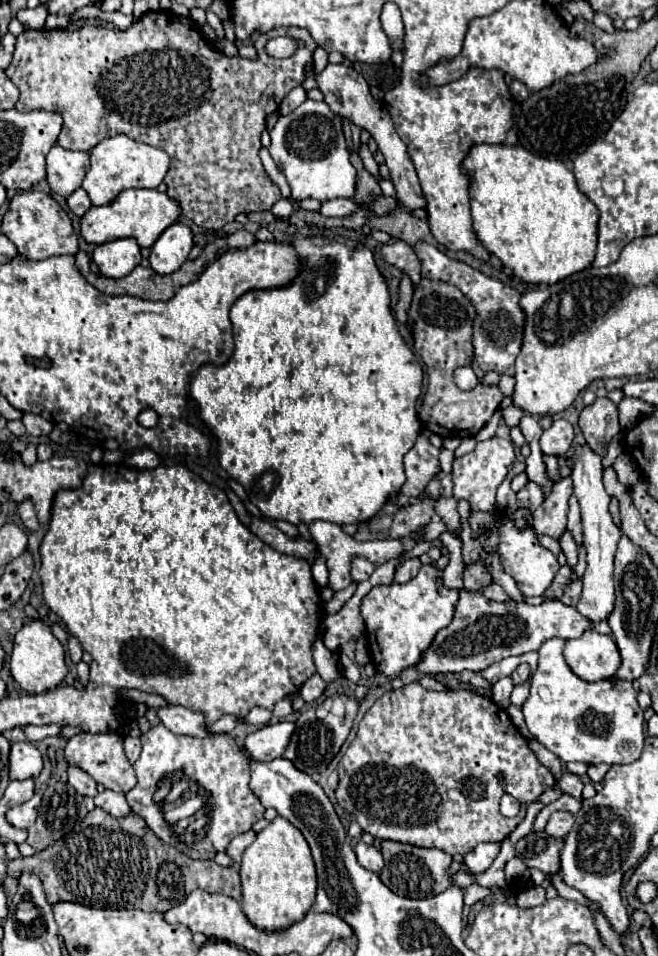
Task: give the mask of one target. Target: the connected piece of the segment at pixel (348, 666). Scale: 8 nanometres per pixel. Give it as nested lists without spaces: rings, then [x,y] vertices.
[[[341,648],[337,650],[337,653],[339,653],[339,663],[342,665],[344,677],[352,682],[358,682],[361,678],[359,667],[343,652]]]

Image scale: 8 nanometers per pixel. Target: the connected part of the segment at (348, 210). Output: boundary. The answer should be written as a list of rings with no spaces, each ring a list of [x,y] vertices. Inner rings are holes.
[[[334,198],[322,202],[320,214],[324,216],[350,216],[358,210],[358,204],[352,198]]]

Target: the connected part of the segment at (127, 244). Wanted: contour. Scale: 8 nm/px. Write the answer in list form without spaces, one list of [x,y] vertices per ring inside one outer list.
[[[120,238],[100,244],[96,246],[92,258],[100,268],[100,274],[108,278],[128,276],[142,260],[140,246],[134,238]]]

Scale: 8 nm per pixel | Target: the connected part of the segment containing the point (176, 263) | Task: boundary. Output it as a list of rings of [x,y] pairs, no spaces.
[[[184,222],[168,226],[152,246],[150,254],[152,270],[158,274],[176,272],[186,262],[192,246],[194,246],[192,230]]]

